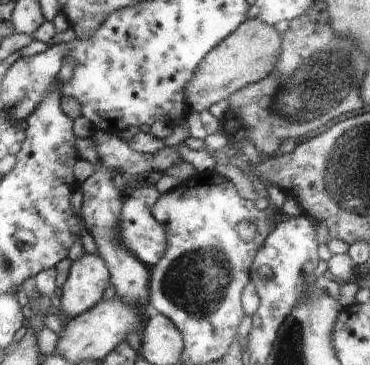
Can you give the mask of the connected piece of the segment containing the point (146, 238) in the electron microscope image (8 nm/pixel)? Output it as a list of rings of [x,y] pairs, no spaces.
[[[144,186],[140,190],[134,190],[128,198],[122,201],[122,218],[120,218],[120,238],[124,242],[124,246],[140,260],[144,262],[148,268],[153,267],[162,260],[162,255],[166,252],[166,230],[152,216],[152,206],[158,202],[161,194],[154,186]]]

